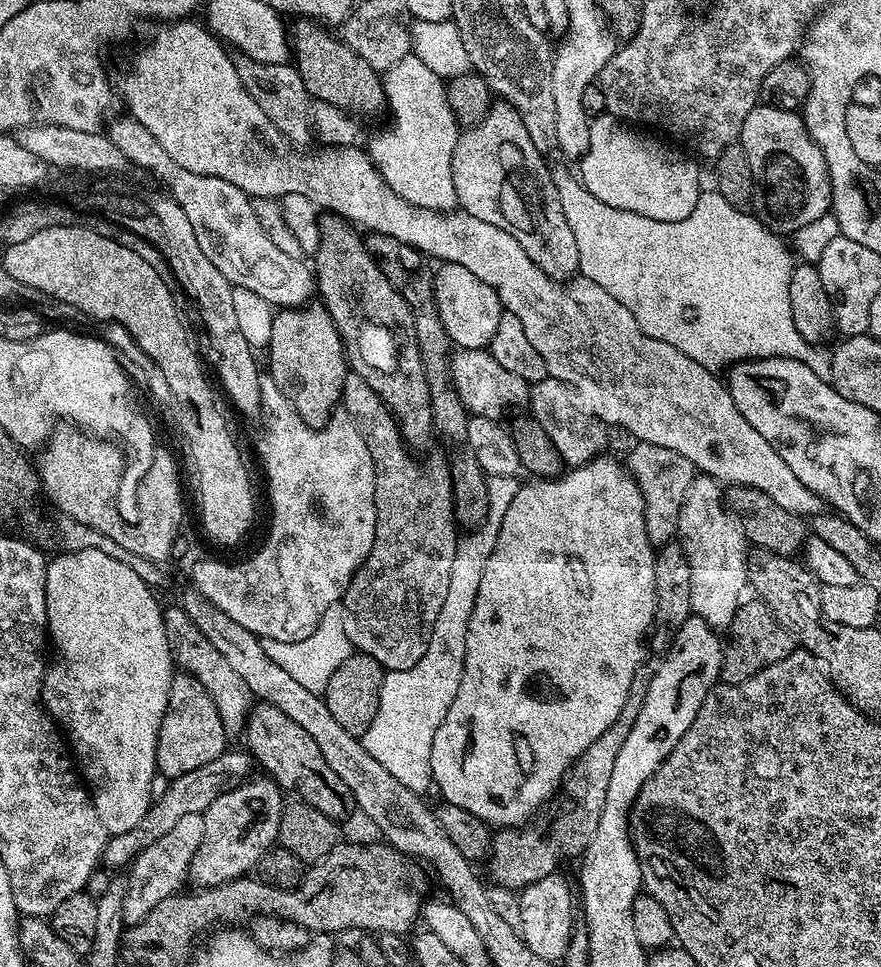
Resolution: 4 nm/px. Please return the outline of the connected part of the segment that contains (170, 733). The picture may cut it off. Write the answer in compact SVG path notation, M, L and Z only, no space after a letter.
M187 674L173 675L168 689L168 705L164 708L164 716L160 719L160 729L156 734L155 767L159 775L165 778L178 777L213 762L226 751L224 739L216 709L204 687Z

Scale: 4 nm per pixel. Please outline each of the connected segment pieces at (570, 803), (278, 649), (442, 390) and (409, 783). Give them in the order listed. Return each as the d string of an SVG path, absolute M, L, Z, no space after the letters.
M644 682L633 683L628 691L628 701L622 714L572 763L564 776L564 783L551 801L552 813L546 824L537 828L525 827L523 830L500 830L491 837L490 853L486 858L488 872L494 876L502 860L502 880L499 887L504 890L523 890L542 878L553 875L563 860L575 861L584 855L589 844L596 836L598 820L606 801L606 788L609 785L610 774L613 773L614 762L617 761L618 750L626 741L632 723L640 713L640 707L646 701L648 686Z
M343 603L330 606L322 614L322 621L306 638L288 644L269 641L265 645L264 649L269 660L308 695L321 695L328 685L331 674L334 674L334 670L353 655L352 644L346 638L343 613Z
M368 234L363 237L364 247L375 259L380 267L380 273L394 285L404 297L404 301L411 306L416 313L414 318L414 330L416 331L416 345L420 351L420 360L424 364L424 373L428 379L428 389L432 395L432 427L437 437L449 440L452 444L463 445L468 438L468 421L470 413L459 400L455 389L449 379L450 353L454 345L446 334L442 322L436 313L434 303L434 272L424 253L417 248L411 248L408 244L398 242L389 236Z
M431 651L422 654L419 664L410 666L410 670L401 672L385 671L380 681L380 693L376 703L376 713L363 736L368 740L366 748L372 748L384 764L392 768L389 775L396 772L393 779L400 776L397 782L404 780L403 788L414 794L420 794L430 784L430 746L438 726L446 718L450 710L450 702L454 702L454 694L458 694L458 686L462 682L464 666L457 666L453 672L440 676L437 680L428 680L424 684L424 667L434 658Z

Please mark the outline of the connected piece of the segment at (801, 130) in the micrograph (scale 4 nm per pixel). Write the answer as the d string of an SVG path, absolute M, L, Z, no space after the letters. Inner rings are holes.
M757 103L756 108L750 110L740 131L739 143L750 162L750 170L756 175L756 183L762 189L762 204L764 200L771 227L780 234L794 234L802 230L802 226L810 226L810 222L818 222L818 218L829 215L832 208L832 176L828 173L828 162L822 150L812 140L804 124L803 115L799 111L791 112L788 108L775 108L764 103Z

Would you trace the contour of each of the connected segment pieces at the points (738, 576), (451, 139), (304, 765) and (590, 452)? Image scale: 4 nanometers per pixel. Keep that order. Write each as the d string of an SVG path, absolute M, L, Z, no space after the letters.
M703 474L694 476L681 506L676 530L684 545L684 556L690 562L690 602L693 613L714 629L727 629L750 588L750 540L744 534L744 521L728 507L720 481Z
M409 54L383 73L382 83L386 108L392 111L392 125L385 132L378 133L373 138L372 145L367 145L368 156L376 165L388 189L407 204L412 204L415 208L428 208L432 212L451 213L457 207L452 177L452 155L462 132L452 107L448 105L445 81L427 69L415 55Z
M257 703L246 717L246 723L242 728L243 736L243 747L248 756L257 765L260 763L265 768L261 769L280 787L281 793L289 797L297 796L301 805L311 808L313 812L326 817L330 822L340 822L347 814L349 801L338 778L317 754L308 735L294 722L290 722L286 714L269 704Z
M549 378L531 385L531 406L531 415L540 421L540 425L546 430L550 442L555 446L565 465L580 468L605 455L604 447L608 444L609 425L604 424L598 418L589 416L582 410L578 410L578 406L568 395L567 388L559 380Z

